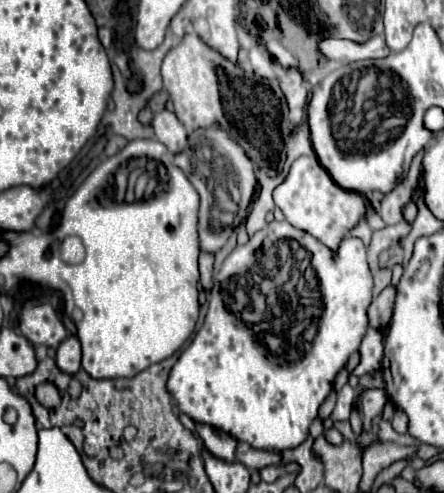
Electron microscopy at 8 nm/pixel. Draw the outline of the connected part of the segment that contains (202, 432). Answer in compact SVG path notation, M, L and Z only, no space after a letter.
M198 425L198 435L202 437L206 449L224 461L234 461L234 453L236 453L236 439L224 431L218 431L214 427L208 425Z

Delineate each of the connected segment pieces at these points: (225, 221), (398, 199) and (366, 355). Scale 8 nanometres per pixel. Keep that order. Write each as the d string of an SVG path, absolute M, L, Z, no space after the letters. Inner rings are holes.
M208 127L208 129L200 129L194 131L188 137L188 147L174 157L176 167L180 167L186 175L188 181L194 185L194 189L200 195L200 213L198 213L198 235L200 235L200 249L208 251L208 253L216 253L226 239L230 237L230 233L244 221L250 199L254 195L254 185L256 185L256 177L254 177L254 165L252 161L244 155L244 151L240 151L240 145L236 145L232 139L228 139L228 135L224 135L224 131L220 131L220 127Z
M418 153L412 159L412 165L410 165L410 171L408 171L406 179L402 179L390 193L384 195L378 215L384 219L386 225L396 225L396 223L400 223L404 219L402 209L410 201L412 191L418 187L420 171L422 171L422 153Z
M368 327L366 337L362 339L362 345L360 345L360 365L352 373L356 377L360 377L360 375L366 375L370 371L380 369L382 355L384 355L382 333L376 331L376 329L372 329L372 327Z

